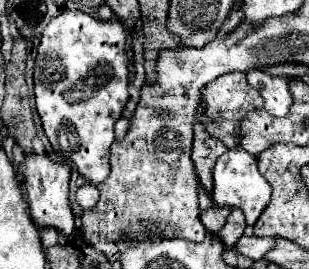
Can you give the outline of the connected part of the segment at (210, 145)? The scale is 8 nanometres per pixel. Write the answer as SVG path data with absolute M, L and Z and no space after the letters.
M203 106L197 108L197 122L195 122L195 138L193 138L191 158L193 158L193 164L197 168L199 182L203 184L203 188L209 194L209 188L213 188L213 164L227 148L225 148L225 144L221 144L219 140L211 138L205 132L201 118L203 118Z

